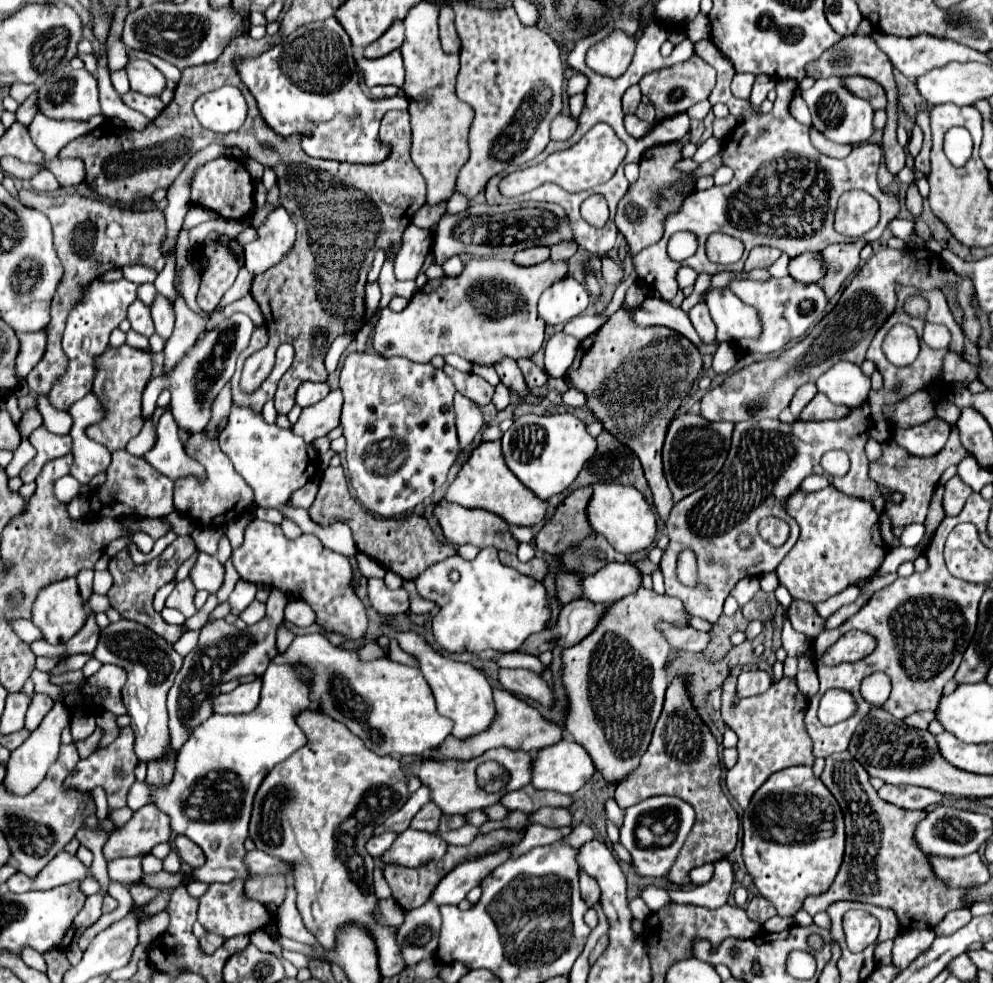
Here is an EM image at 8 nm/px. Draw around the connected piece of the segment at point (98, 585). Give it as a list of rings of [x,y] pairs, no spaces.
[[[96,571],[94,573],[94,593],[106,595],[112,585],[112,575],[108,571]]]

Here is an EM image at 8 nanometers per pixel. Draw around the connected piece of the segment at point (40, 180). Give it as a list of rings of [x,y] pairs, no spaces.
[[[40,171],[38,175],[30,179],[30,183],[36,191],[58,191],[60,189],[60,183],[56,181],[56,177],[50,171]]]

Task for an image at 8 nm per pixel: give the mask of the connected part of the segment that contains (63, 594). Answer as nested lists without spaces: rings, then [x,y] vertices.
[[[76,579],[56,581],[38,593],[32,609],[32,621],[42,629],[52,645],[66,643],[86,623],[86,603],[78,591]]]

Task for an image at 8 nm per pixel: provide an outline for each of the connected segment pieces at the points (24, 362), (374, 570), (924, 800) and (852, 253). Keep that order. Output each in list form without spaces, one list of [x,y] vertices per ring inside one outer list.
[[[46,331],[18,333],[20,355],[18,355],[18,379],[24,379],[46,351]]]
[[[358,553],[356,559],[358,559],[358,563],[360,563],[360,569],[362,569],[364,577],[380,577],[380,579],[382,579],[382,577],[386,575],[386,569],[384,569],[380,563],[372,561],[368,555]]]
[[[884,785],[880,791],[878,791],[878,797],[886,803],[892,803],[896,807],[902,807],[902,809],[926,809],[928,805],[936,805],[940,803],[942,799],[946,799],[948,795],[940,795],[936,791],[930,791],[930,789],[920,789],[920,787],[896,787],[896,785]]]
[[[858,239],[854,243],[836,243],[836,245],[828,245],[822,251],[822,257],[826,261],[826,275],[822,279],[822,291],[826,293],[828,299],[832,299],[838,289],[842,287],[842,283],[848,279],[850,273],[854,273],[854,269],[858,267],[860,261],[860,249],[866,245],[866,241]]]

